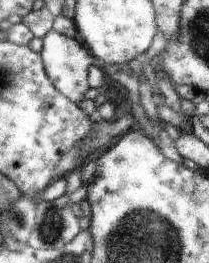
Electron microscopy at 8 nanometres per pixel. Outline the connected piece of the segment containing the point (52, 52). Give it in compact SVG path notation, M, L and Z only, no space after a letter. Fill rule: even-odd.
M51 30L43 37L43 49L40 57L49 81L61 95L65 95L69 101L79 103L83 101L85 93L90 89L88 85L89 67L97 64L97 60L89 53L88 48L82 41L73 37L67 37L59 31Z

